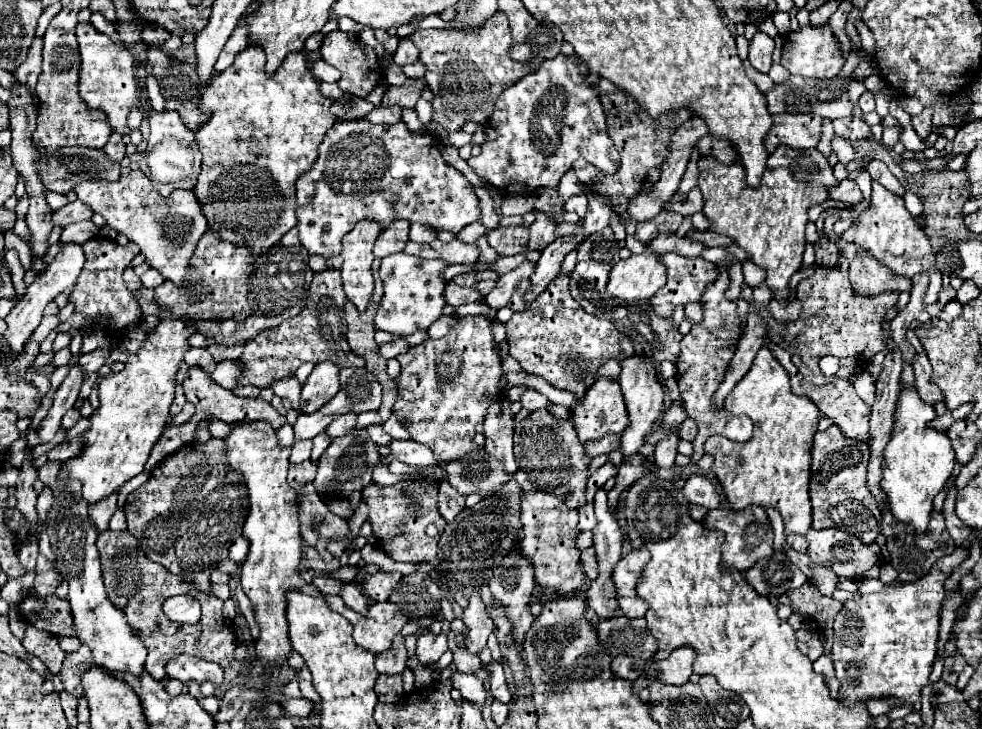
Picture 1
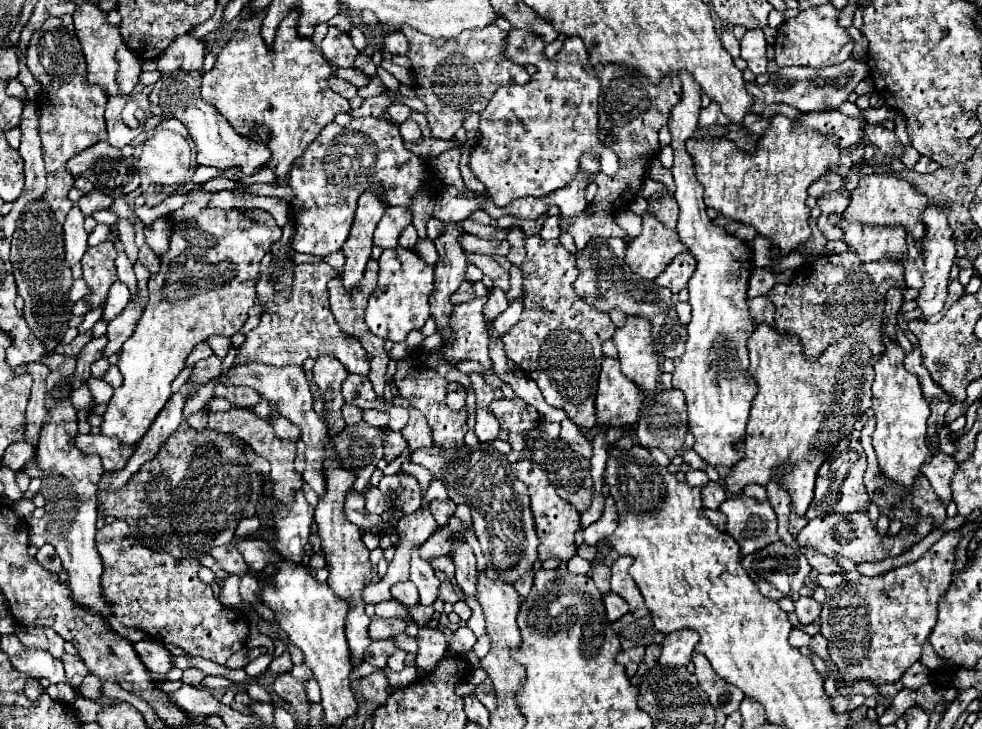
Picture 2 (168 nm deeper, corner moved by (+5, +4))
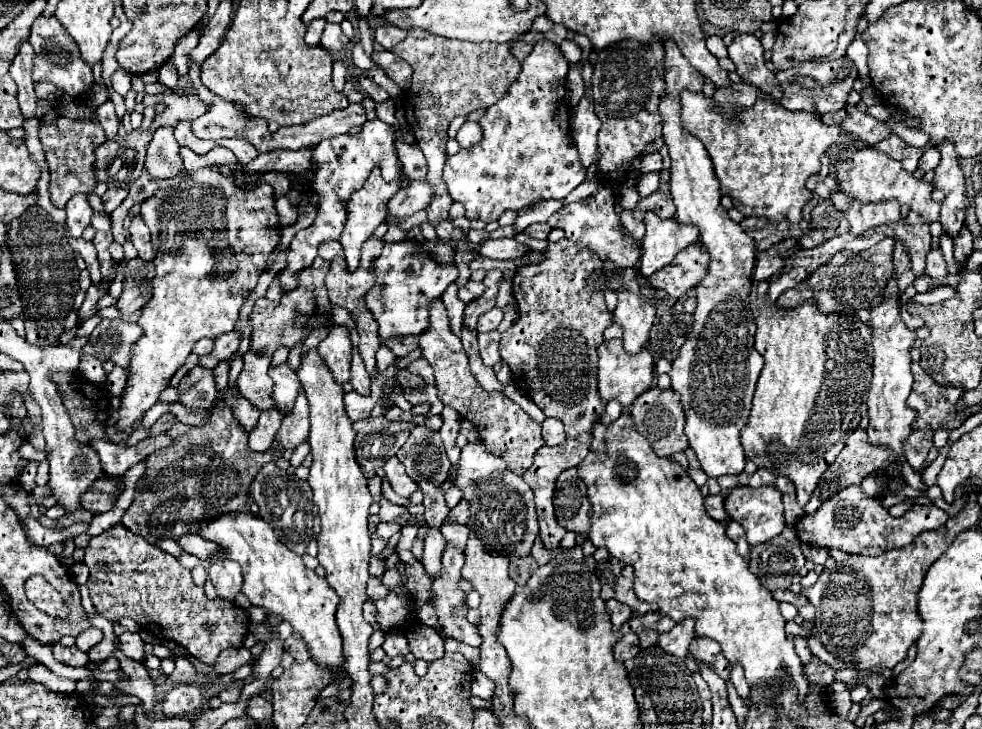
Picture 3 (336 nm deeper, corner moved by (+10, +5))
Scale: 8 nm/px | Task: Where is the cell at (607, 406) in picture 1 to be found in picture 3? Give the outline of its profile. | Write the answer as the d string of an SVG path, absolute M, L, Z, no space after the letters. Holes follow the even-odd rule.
M611 340L611 342L603 342L597 348L597 354L599 354L599 396L605 404L609 400L617 400L623 408L629 408L633 404L633 400L637 396L641 396L641 392L651 388L653 356L649 354L649 350L639 352L637 356L629 356L621 348L621 340Z

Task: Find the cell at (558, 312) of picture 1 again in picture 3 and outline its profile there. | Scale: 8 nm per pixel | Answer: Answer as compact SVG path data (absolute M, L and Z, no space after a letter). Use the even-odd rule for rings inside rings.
M563 238L561 242L547 242L547 248L543 250L543 254L545 258L541 262L521 264L517 268L517 274L513 278L513 296L519 308L519 316L513 322L513 326L501 334L499 350L501 350L501 358L511 368L513 384L521 392L525 392L545 412L545 416L559 418L565 424L567 442L555 448L541 448L533 458L533 466L523 474L523 480L529 484L529 488L535 494L537 518L541 528L539 536L543 540L543 546L547 550L557 550L567 530L557 524L553 504L551 504L555 480L561 470L577 466L587 456L593 440L593 434L591 434L593 424L601 418L601 412L605 410L605 404L601 402L597 392L597 346L603 342L603 330L611 326L613 320L609 320L611 314L605 308L603 296L597 296L599 288L589 288L589 284L585 284L585 276L601 268L599 256L591 254L589 250L573 246L567 238Z

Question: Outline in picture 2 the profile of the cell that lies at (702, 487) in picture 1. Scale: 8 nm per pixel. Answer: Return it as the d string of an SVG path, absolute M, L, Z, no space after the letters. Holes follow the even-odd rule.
M710 481L708 485L702 487L702 499L708 509L718 509L720 503L726 499L726 491L722 485L716 485Z

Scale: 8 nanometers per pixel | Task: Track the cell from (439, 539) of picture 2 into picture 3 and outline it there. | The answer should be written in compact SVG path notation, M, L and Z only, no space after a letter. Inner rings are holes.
M461 500L461 502L449 512L449 516L445 518L445 524L447 524L449 520L459 522L459 524L465 524L465 522L469 520L469 504L467 504L467 500Z

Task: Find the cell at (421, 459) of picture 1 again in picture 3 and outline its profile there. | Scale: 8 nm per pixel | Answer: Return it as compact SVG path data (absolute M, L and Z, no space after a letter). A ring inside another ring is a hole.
M467 444L461 450L457 464L451 464L447 482L463 490L469 502L469 522L467 526L479 536L489 554L503 554L507 558L525 558L539 534L537 514L533 504L533 490L525 480L509 472L507 464L489 454L483 444Z

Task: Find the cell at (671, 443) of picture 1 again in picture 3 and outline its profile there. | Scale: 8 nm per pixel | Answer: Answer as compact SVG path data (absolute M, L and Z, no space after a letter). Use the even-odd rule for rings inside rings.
M649 388L647 392L643 392L631 406L631 418L635 422L635 428L639 434L643 434L657 456L671 456L675 452L683 452L689 444L687 444L687 436L683 432L683 424L685 424L685 416L681 412L681 402L677 400L677 396L673 396L671 388L663 390L663 388Z

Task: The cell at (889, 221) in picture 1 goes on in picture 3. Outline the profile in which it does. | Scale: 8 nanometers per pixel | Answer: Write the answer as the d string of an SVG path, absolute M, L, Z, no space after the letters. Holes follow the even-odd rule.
M871 146L853 150L847 160L839 162L837 164L837 180L841 184L841 192L847 192L849 198L853 198L861 204L877 204L877 202L897 200L901 206L909 206L915 212L935 213L935 219L940 218L941 204L931 198L933 186L929 182L913 178L913 174L903 170L901 162L891 160L889 156L877 152Z

